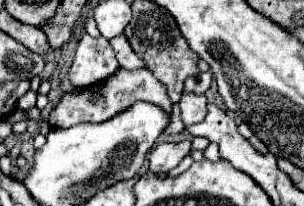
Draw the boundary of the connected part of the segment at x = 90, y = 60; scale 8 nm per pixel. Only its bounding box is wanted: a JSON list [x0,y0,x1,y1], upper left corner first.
[69,32,119,88]

